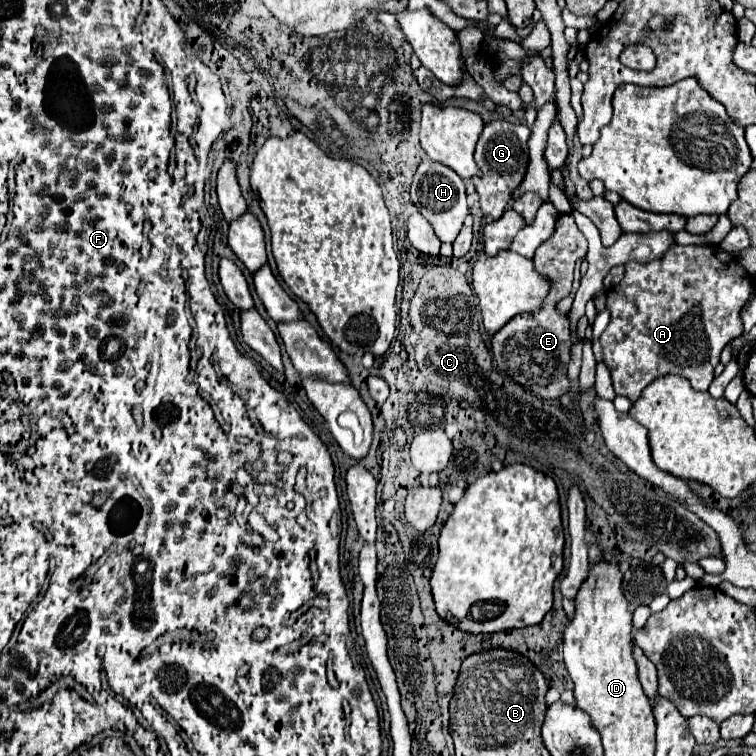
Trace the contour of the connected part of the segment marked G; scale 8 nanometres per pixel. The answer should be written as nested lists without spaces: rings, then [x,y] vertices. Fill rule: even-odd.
[[[502,119],[490,121],[484,127],[484,131],[480,133],[474,159],[476,159],[476,165],[482,175],[472,179],[472,183],[480,195],[482,211],[492,219],[502,217],[510,199],[514,197],[514,191],[520,187],[520,183],[524,179],[526,165],[528,165],[528,137],[530,137],[530,129],[526,125],[508,123]]]

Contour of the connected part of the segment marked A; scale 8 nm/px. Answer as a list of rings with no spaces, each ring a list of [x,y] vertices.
[[[674,245],[670,247],[662,259],[656,259],[656,261],[650,261],[650,263],[638,263],[638,261],[630,261],[626,263],[626,273],[624,273],[624,279],[612,287],[608,291],[608,301],[606,301],[606,307],[610,309],[612,313],[612,319],[608,323],[608,327],[604,329],[604,333],[600,335],[600,343],[602,343],[602,349],[604,349],[604,363],[606,367],[610,369],[610,375],[612,375],[612,385],[614,385],[614,391],[616,395],[626,395],[630,401],[636,401],[642,393],[642,389],[652,383],[656,377],[662,377],[662,375],[682,375],[686,377],[692,387],[696,391],[706,391],[714,379],[714,367],[718,365],[720,361],[720,353],[722,349],[734,339],[734,337],[740,337],[744,327],[742,327],[742,321],[738,317],[738,311],[746,305],[746,301],[750,299],[750,293],[752,293],[752,277],[748,271],[744,271],[744,267],[736,261],[734,255],[730,253],[724,253],[718,245],[686,245],[686,247],[680,247],[680,245]]]

